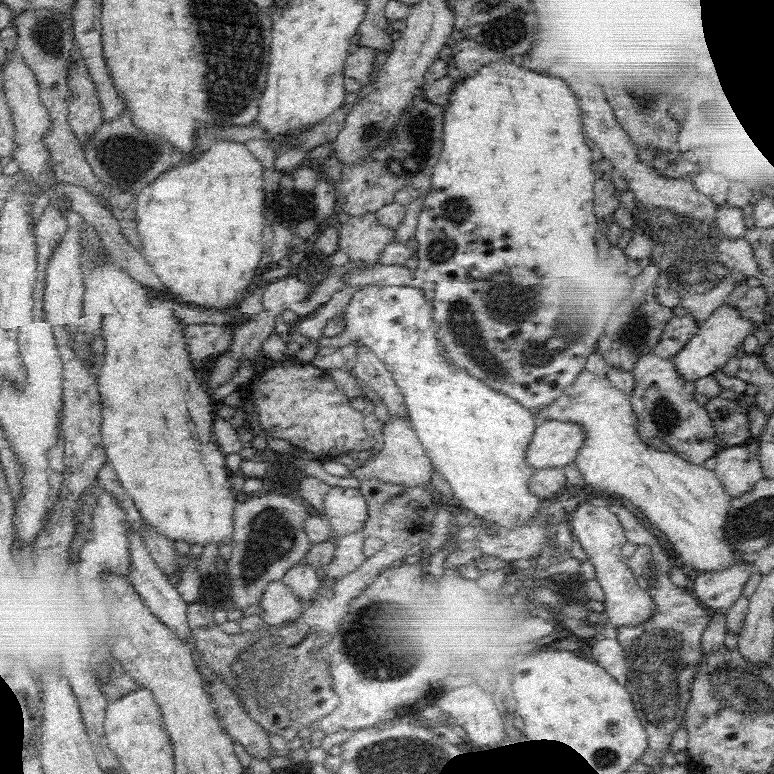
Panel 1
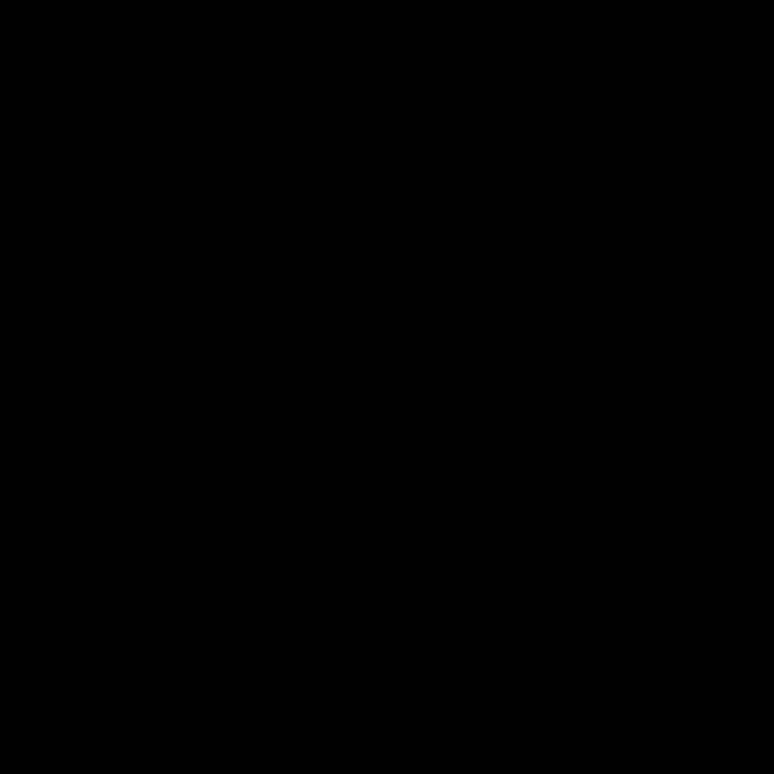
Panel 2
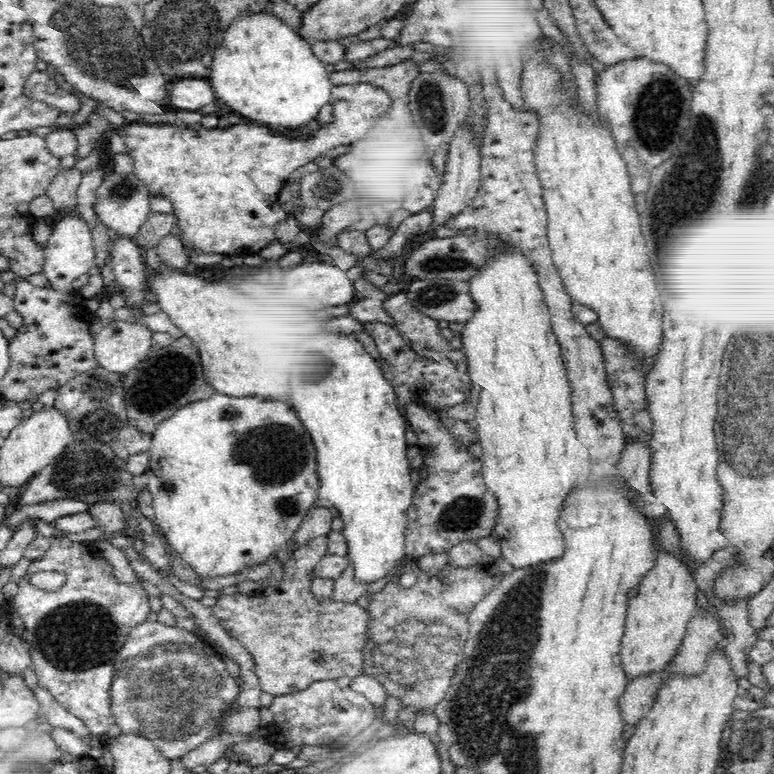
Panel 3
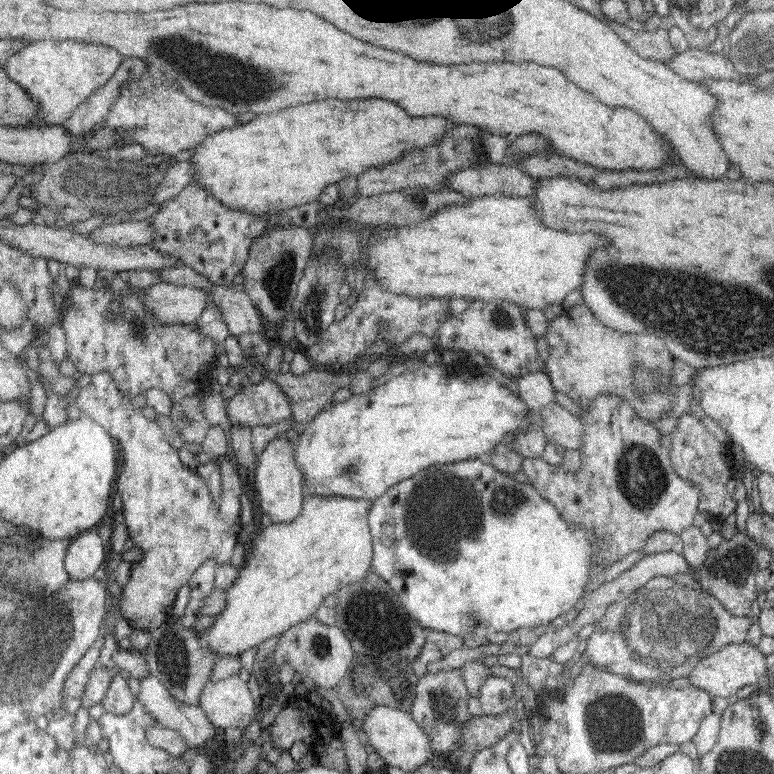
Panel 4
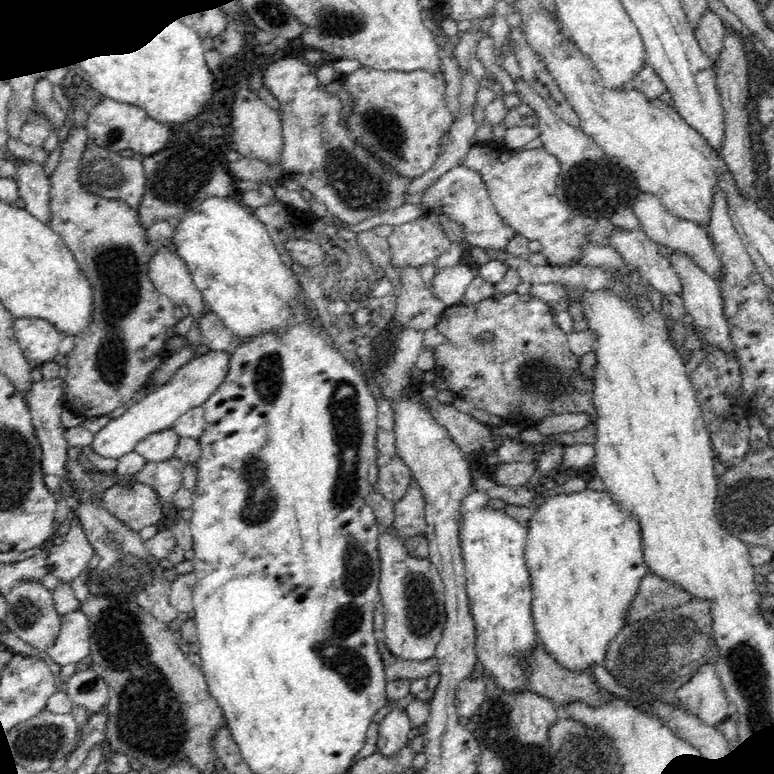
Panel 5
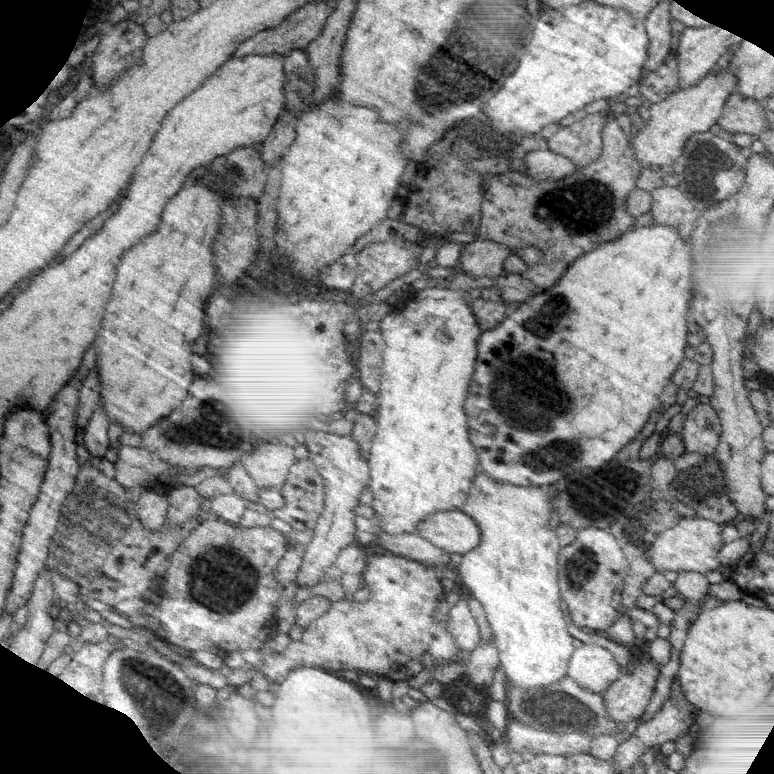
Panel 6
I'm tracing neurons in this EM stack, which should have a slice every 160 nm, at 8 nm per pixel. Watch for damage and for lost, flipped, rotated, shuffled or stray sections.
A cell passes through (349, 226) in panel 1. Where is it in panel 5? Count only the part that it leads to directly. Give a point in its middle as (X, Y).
(409, 511)

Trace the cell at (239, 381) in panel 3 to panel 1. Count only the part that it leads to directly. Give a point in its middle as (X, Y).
(686, 502)

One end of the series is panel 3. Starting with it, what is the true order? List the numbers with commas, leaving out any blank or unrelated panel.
3, 4, 6, 1, 5

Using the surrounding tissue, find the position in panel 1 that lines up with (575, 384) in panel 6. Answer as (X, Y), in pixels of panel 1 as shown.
(520, 266)

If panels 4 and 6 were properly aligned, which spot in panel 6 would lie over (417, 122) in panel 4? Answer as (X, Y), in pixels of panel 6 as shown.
(164, 241)

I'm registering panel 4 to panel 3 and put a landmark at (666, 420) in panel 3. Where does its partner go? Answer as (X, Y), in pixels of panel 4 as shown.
(443, 103)

